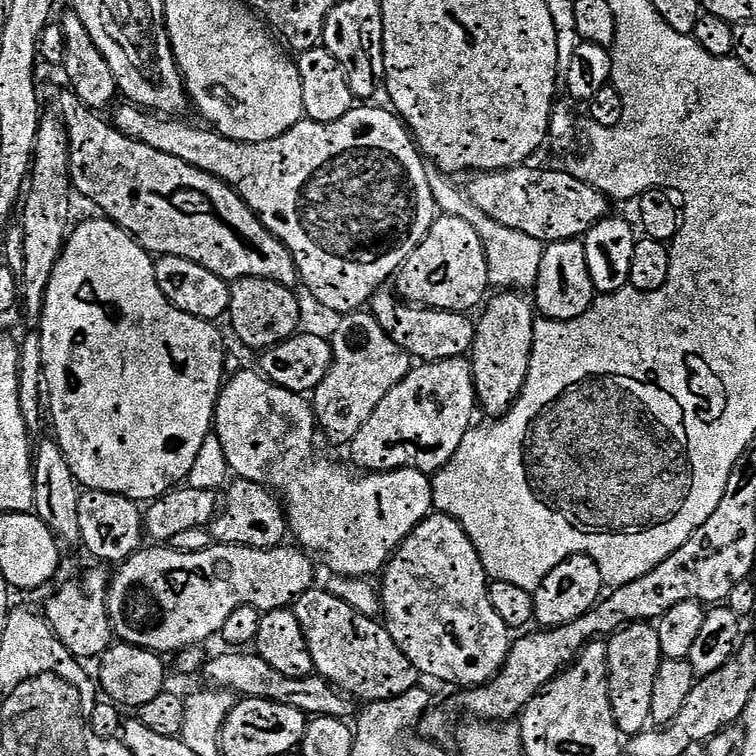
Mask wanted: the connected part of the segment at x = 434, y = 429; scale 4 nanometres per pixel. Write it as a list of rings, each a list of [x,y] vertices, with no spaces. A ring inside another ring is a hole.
[[[459,356],[417,363],[406,378],[378,402],[374,414],[370,414],[362,430],[358,430],[350,445],[351,463],[365,473],[416,468],[419,472],[435,474],[454,458],[458,446],[462,446],[462,438],[466,438],[469,428],[473,427],[472,415],[477,412],[471,359]]]

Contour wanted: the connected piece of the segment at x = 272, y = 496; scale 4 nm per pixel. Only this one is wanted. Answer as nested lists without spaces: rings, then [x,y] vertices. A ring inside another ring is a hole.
[[[233,479],[222,496],[222,507],[210,525],[211,539],[217,544],[240,544],[243,548],[279,548],[289,535],[288,517],[281,497],[262,484]]]

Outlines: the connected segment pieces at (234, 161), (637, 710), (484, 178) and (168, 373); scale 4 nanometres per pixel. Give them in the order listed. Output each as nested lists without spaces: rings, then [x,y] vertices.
[[[124,102],[121,105],[121,108],[117,107],[111,113],[113,116],[110,116],[111,123],[118,131],[146,146],[154,146],[154,150],[162,150],[162,154],[182,158],[182,162],[186,162],[206,174],[219,176],[220,179],[236,189],[240,193],[240,197],[254,210],[257,218],[290,250],[290,254],[296,260],[296,271],[302,277],[302,284],[308,287],[309,294],[322,307],[329,308],[330,311],[336,312],[335,314],[363,309],[371,301],[372,295],[385,285],[383,283],[386,280],[391,281],[400,271],[406,258],[410,258],[412,251],[424,241],[430,226],[436,221],[438,209],[434,202],[434,194],[430,194],[430,182],[426,182],[425,157],[416,147],[416,142],[412,139],[412,134],[408,131],[404,121],[396,115],[395,111],[389,110],[387,107],[384,109],[368,108],[372,106],[354,106],[345,116],[338,118],[338,122],[314,122],[305,118],[278,138],[270,138],[266,142],[258,142],[257,144],[247,144],[237,140],[227,140],[221,132],[215,131],[211,127],[199,128],[196,124],[187,124],[184,118],[162,116],[158,112],[149,112],[148,109],[140,108],[131,102]]]
[[[633,622],[620,629],[607,641],[608,645],[608,693],[610,706],[614,710],[614,722],[625,737],[631,738],[649,727],[652,711],[650,702],[654,698],[654,678],[658,678],[661,655],[660,643],[655,627],[648,622]]]
[[[517,166],[498,172],[478,172],[466,184],[472,204],[498,223],[541,242],[583,237],[598,221],[609,215],[609,197],[601,189],[582,182],[567,170],[547,172],[544,168]]]
[[[99,218],[100,220],[84,220],[80,225],[73,227],[69,231],[68,239],[64,241],[64,248],[60,252],[56,265],[54,266],[54,274],[50,274],[50,286],[46,286],[46,298],[42,306],[42,318],[40,319],[40,341],[42,342],[42,367],[44,367],[43,387],[46,389],[46,408],[50,413],[50,428],[54,431],[54,438],[60,444],[62,454],[66,458],[66,462],[70,466],[70,470],[76,476],[76,483],[85,489],[94,492],[113,492],[119,496],[128,496],[137,502],[151,502],[157,500],[160,496],[165,496],[167,492],[171,492],[173,488],[183,485],[190,474],[190,466],[194,466],[194,458],[198,454],[198,450],[202,447],[202,442],[206,442],[206,438],[213,431],[214,417],[216,414],[216,400],[220,396],[220,389],[226,379],[224,373],[224,340],[220,337],[220,332],[216,329],[217,325],[210,320],[202,318],[194,318],[194,314],[186,314],[182,310],[175,308],[166,298],[166,294],[162,294],[162,290],[158,290],[158,278],[156,277],[156,265],[153,257],[139,244],[125,228],[119,228],[114,221],[107,218]]]

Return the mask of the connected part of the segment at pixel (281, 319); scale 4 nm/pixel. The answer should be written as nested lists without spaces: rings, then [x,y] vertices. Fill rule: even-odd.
[[[247,276],[233,280],[230,284],[230,306],[228,316],[236,336],[248,348],[267,350],[291,336],[297,335],[300,324],[300,300],[293,289],[282,286],[273,280]]]

